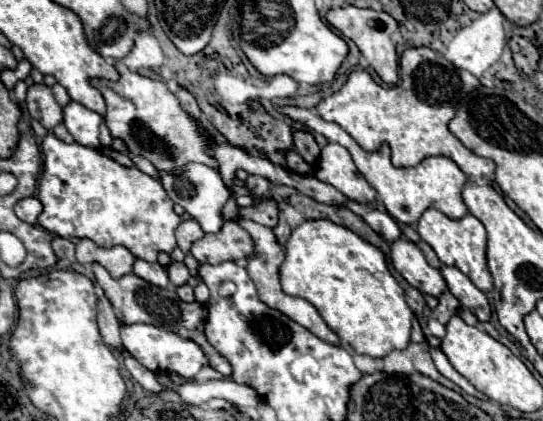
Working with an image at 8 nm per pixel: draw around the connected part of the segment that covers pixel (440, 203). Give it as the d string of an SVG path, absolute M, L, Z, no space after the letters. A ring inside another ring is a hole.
M281 106L277 110L285 116L289 116L291 120L303 124L305 128L315 130L315 132L323 134L325 138L345 146L349 150L349 154L353 156L357 170L377 190L379 198L383 200L383 204L385 204L385 208L393 220L403 222L403 224L415 224L427 208L435 208L435 210L443 212L445 216L449 216L451 220L459 220L467 214L467 206L461 198L461 190L463 190L463 184L467 182L467 176L459 170L459 166L453 160L449 160L445 156L431 156L413 168L395 168L391 164L391 152L389 152L387 144L383 144L377 152L365 152L341 126L337 126L333 122L325 122L323 118L319 118L315 108Z

